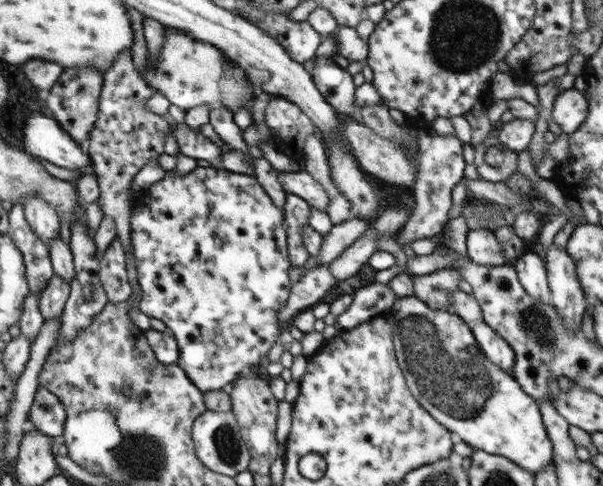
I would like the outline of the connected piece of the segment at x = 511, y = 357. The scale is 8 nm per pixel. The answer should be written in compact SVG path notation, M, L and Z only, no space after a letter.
M488 323L475 325L472 331L477 342L481 345L481 349L485 351L487 358L508 374L512 374L516 355L506 338L498 334Z

